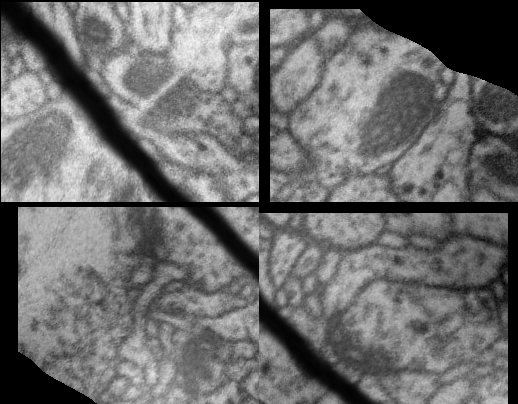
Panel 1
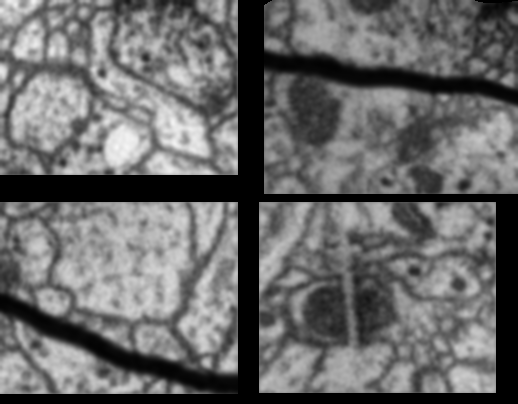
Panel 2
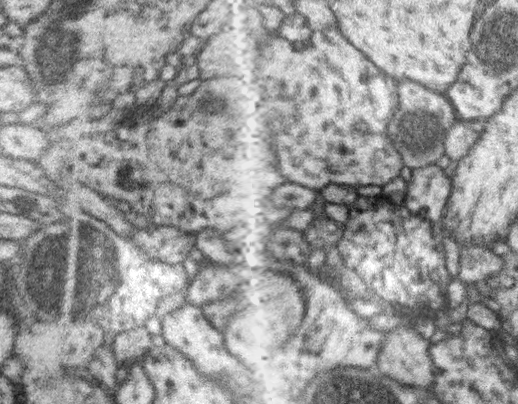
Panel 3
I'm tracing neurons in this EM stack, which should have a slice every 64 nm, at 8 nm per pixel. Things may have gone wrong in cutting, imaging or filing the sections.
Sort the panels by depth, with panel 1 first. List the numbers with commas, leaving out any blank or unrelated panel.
1, 2, 3

